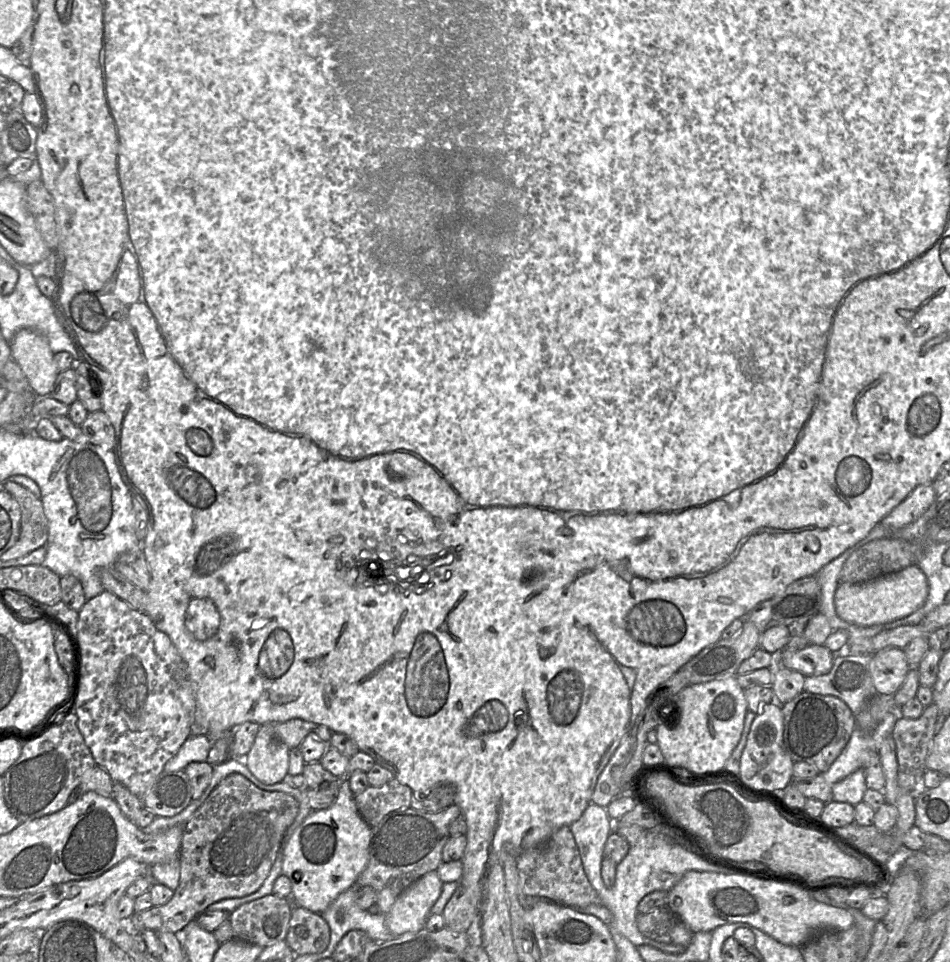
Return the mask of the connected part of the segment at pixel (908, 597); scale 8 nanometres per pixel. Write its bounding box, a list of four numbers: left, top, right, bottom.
[834,565,927,626]

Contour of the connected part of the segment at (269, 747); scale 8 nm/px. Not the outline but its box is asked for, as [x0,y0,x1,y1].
[243,724,289,784]

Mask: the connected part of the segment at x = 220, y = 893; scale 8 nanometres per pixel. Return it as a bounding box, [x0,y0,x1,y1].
[131,773,298,933]

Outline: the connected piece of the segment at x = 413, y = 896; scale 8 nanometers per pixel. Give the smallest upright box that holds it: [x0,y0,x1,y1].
[385,871,443,937]

